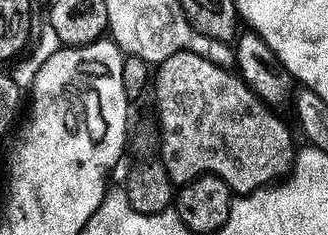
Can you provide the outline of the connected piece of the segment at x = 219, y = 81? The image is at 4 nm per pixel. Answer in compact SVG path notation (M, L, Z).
M176 53L173 57L167 57L154 73L154 91L156 87L156 117L160 120L160 141L158 137L158 149L160 145L160 157L162 168L168 173L169 179L176 187L183 187L192 181L197 181L199 177L217 177L227 183L232 188L233 194L247 195L257 193L260 189L266 189L270 185L277 184L281 179L287 178L292 171L292 164L296 161L298 152L298 144L292 138L292 133L288 130L288 125L279 117L279 112L273 111L264 101L257 95L252 88L247 85L243 79L233 72L232 69L223 69L214 63L210 63L210 59L202 59L202 55L194 55L193 53Z

